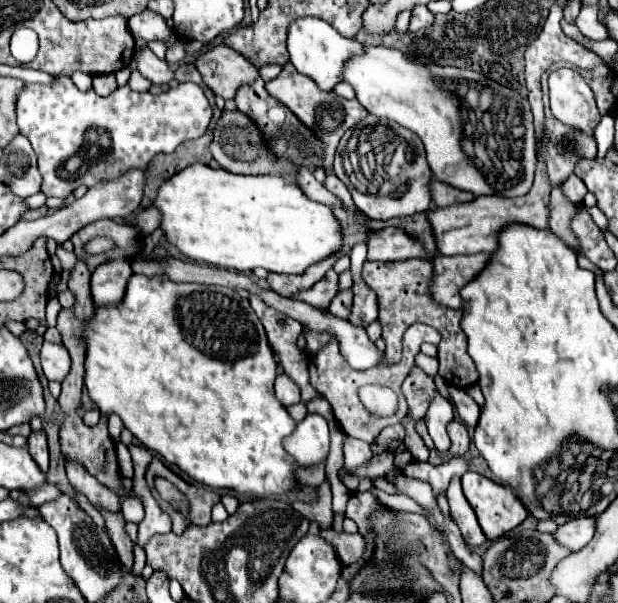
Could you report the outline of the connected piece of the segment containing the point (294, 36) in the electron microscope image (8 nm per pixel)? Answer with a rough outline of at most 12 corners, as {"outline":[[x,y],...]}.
{"outline":[[317,17],[289,27],[299,73],[323,91],[341,83],[345,61],[365,51]]}

